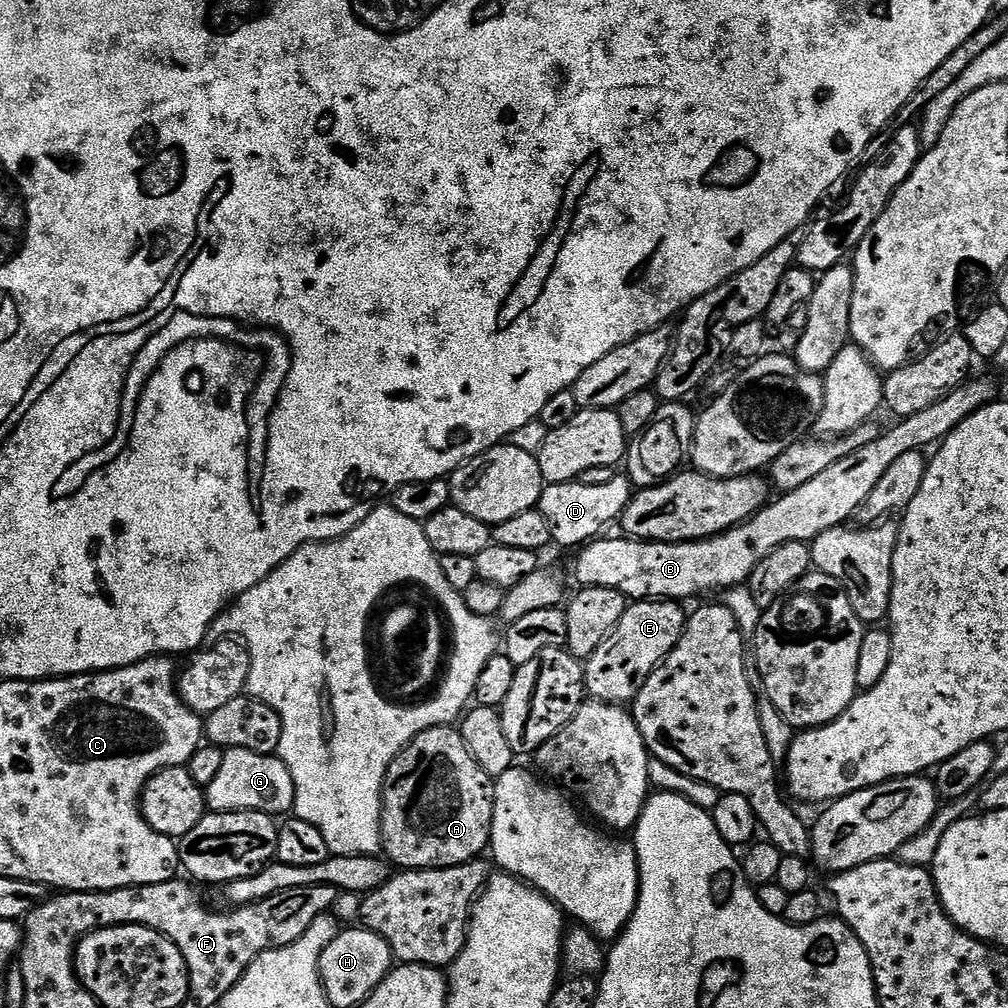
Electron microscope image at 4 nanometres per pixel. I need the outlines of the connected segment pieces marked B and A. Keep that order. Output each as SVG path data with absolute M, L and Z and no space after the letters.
M969 378L963 384L959 384L950 394L946 394L941 400L934 402L934 406L930 406L927 410L918 410L918 414L910 414L897 419L896 425L889 432L888 429L881 431L877 440L854 450L854 454L846 454L846 458L842 458L826 470L822 470L822 474L818 474L818 478L810 478L810 482L798 486L798 490L783 493L779 498L776 498L780 500L773 499L765 504L755 516L739 524L738 527L732 528L728 532L720 532L708 540L685 540L678 544L657 544L631 538L619 538L620 540L597 538L583 545L575 553L575 556L577 555L577 585L618 590L632 602L663 600L665 598L684 602L687 596L692 596L695 592L717 592L720 594L729 588L747 585L754 566L758 566L758 562L762 562L762 558L766 558L766 554L770 554L770 550L795 540L811 542L815 540L818 534L822 534L826 530L847 525L851 521L848 519L851 516L853 519L866 502L866 498L870 498L870 490L874 490L874 486L878 486L882 474L886 474L886 469L901 454L928 450L939 445L940 441L945 440L959 424L966 422L966 418L970 418L970 414L974 414L979 408L986 407L987 404L993 403L996 399L994 381Z
M445 726L443 728L431 728L430 730L426 730L422 734L418 734L414 737L413 740L404 747L398 755L394 758L394 762L391 766L388 767L388 773L384 776L384 790L382 793L382 799L380 802L380 843L382 845L382 852L385 857L397 869L400 870L415 870L418 868L453 868L454 866L458 866L459 864L465 864L466 862L470 862L471 860L477 859L481 855L480 851L487 849L489 847L490 841L492 839L492 819L494 818L494 798L496 797L496 786L493 780L493 777L490 777L486 774L486 770L482 770L482 766L478 766L478 762L474 762L474 754L470 754L470 750L466 750L466 742L462 738L462 734L460 733L459 727L456 726Z

